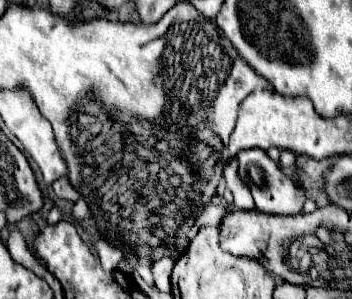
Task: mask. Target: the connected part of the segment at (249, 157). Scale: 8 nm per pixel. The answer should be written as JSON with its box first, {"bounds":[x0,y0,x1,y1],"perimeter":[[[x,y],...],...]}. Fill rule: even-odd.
{"bounds":[237,149,305,213],"perimeter":[[[259,149],[239,151],[237,161],[239,161],[239,179],[249,187],[259,211],[263,213],[299,213],[301,211],[305,203],[303,187],[295,185],[265,151],[259,151]]]}

